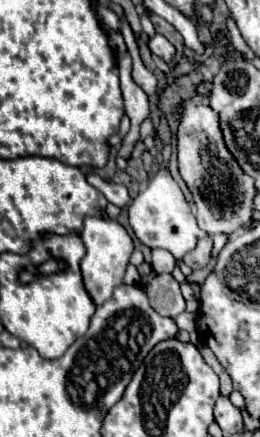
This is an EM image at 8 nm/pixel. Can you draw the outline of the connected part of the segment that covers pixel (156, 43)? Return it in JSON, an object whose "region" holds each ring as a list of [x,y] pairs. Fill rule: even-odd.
{"region":[[[154,35],[150,41],[148,41],[148,47],[150,47],[150,51],[156,55],[156,57],[160,57],[162,61],[166,61],[166,63],[172,63],[174,61],[174,55],[176,55],[176,49],[174,49],[174,45],[164,37],[164,35]]]}

